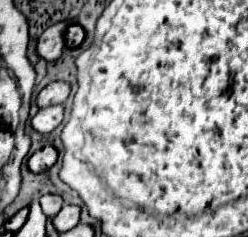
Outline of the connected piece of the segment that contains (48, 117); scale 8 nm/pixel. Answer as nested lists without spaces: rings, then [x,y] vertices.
[[[55,104],[55,106],[49,106],[49,108],[41,108],[35,114],[35,118],[31,120],[31,124],[37,132],[47,134],[47,132],[55,130],[61,124],[63,114],[65,114],[65,104]]]

